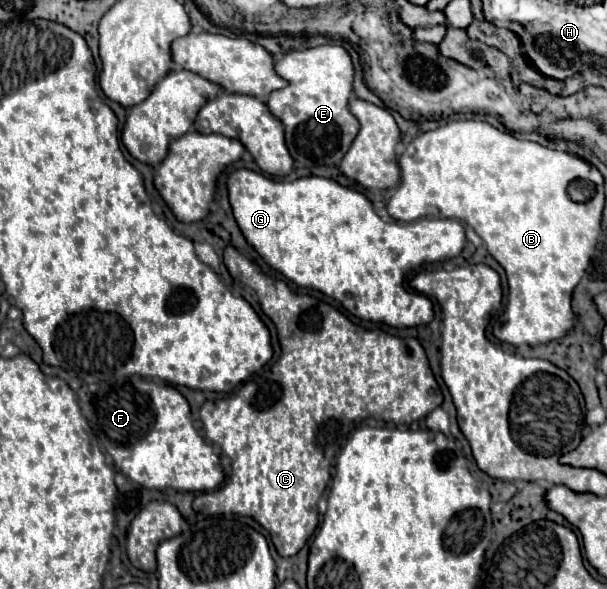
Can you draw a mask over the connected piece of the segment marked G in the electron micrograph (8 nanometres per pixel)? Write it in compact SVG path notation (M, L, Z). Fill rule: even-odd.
M241 168L229 176L227 190L241 234L273 270L279 270L285 278L301 288L313 288L327 294L361 320L381 322L391 328L411 328L433 320L431 300L405 288L411 266L455 258L465 246L465 230L457 220L421 218L415 222L387 224L373 212L367 196L321 176L277 182L259 172Z

